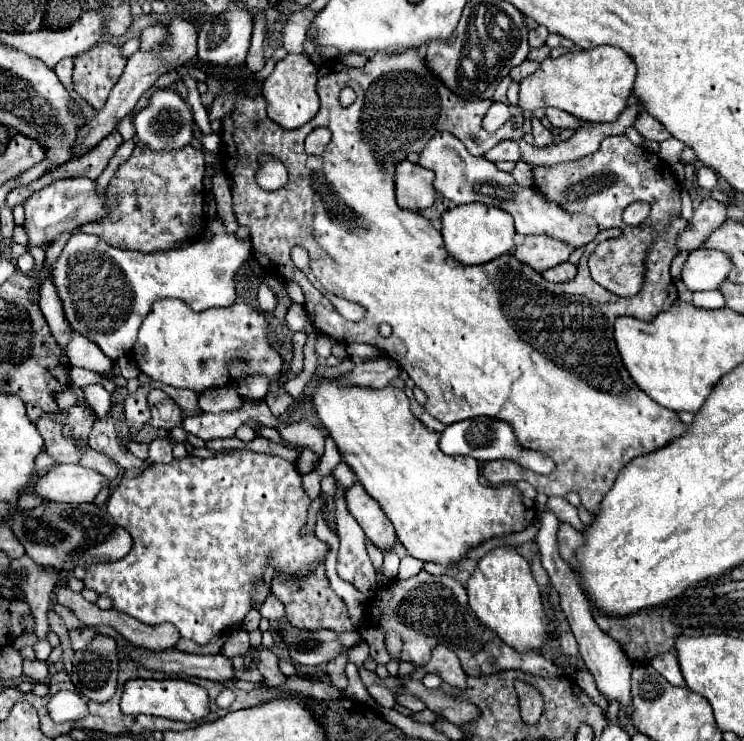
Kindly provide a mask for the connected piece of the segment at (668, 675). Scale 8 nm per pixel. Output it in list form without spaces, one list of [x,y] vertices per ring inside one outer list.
[[[674,652],[660,654],[660,656],[652,658],[650,664],[652,664],[654,670],[658,670],[670,684],[674,684],[674,686],[684,686],[684,678],[682,678],[682,674],[678,672],[678,660],[676,660],[676,654],[674,654]]]

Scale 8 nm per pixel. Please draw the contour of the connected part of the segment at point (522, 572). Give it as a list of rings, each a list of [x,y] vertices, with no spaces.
[[[494,548],[486,556],[482,556],[476,564],[474,574],[466,582],[466,592],[470,608],[478,616],[478,620],[492,628],[512,648],[526,652],[538,650],[548,642],[548,620],[542,610],[540,588],[532,578],[528,560],[514,548]]]

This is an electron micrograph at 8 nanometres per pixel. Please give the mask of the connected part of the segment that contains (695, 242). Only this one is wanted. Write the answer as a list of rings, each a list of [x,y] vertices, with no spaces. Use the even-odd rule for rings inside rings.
[[[710,198],[702,200],[702,204],[696,208],[692,220],[688,222],[688,230],[680,234],[680,250],[696,250],[702,246],[702,242],[712,234],[712,230],[720,228],[726,220],[728,204],[724,202],[710,202]]]

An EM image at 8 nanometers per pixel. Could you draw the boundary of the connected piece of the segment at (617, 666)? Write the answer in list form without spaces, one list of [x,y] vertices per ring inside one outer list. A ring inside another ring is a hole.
[[[544,510],[540,514],[542,518],[542,526],[536,534],[536,544],[540,548],[540,554],[542,554],[542,566],[546,568],[548,576],[550,576],[550,582],[554,584],[554,588],[558,590],[560,594],[560,606],[562,606],[562,612],[566,614],[568,618],[568,624],[570,624],[570,630],[572,634],[576,636],[576,642],[578,642],[578,648],[580,648],[580,656],[586,664],[586,668],[592,672],[594,680],[596,680],[596,686],[598,686],[598,692],[608,700],[608,702],[616,702],[620,704],[620,708],[626,712],[626,716],[632,716],[634,708],[632,708],[632,698],[630,698],[630,672],[632,672],[632,662],[624,656],[624,652],[620,650],[620,646],[608,636],[604,634],[598,624],[594,622],[592,618],[592,610],[588,606],[588,600],[586,596],[582,594],[580,586],[576,584],[576,576],[572,574],[570,566],[560,558],[558,554],[558,546],[556,546],[556,532],[558,532],[558,526],[560,526],[560,520],[550,512],[550,510]]]

